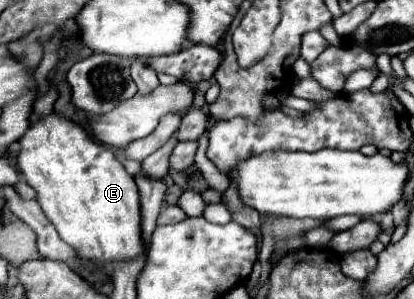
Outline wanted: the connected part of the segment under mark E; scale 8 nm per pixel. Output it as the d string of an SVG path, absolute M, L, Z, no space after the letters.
M51 112L39 120L35 120L29 130L19 138L19 154L17 166L25 178L25 182L37 192L37 200L45 212L45 216L53 222L59 236L75 248L81 258L111 264L115 260L133 260L139 252L143 252L141 242L141 208L139 208L139 194L133 176L127 174L123 164L115 158L115 154L103 146L101 142L93 140L91 134Z

